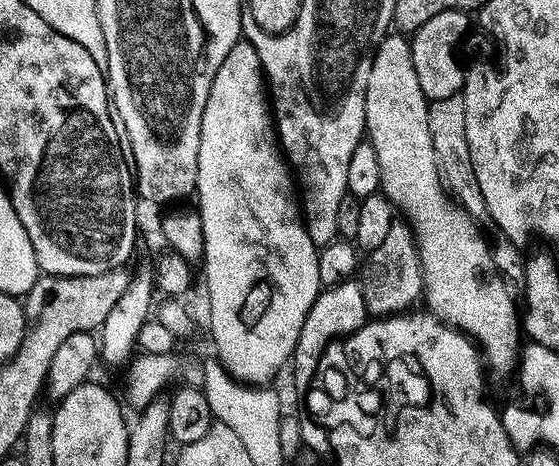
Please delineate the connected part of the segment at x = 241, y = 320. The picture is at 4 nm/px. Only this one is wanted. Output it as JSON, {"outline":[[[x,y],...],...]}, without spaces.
{"outline":[[[242,41],[230,49],[230,57],[222,61],[222,69],[214,77],[214,85],[210,89],[210,101],[206,101],[206,113],[202,117],[202,145],[198,157],[198,173],[200,174],[200,186],[198,188],[198,200],[200,206],[198,212],[205,229],[205,251],[202,258],[202,266],[208,274],[208,303],[212,306],[212,339],[216,342],[215,354],[232,378],[239,380],[245,385],[268,385],[271,379],[280,371],[283,363],[291,364],[295,349],[302,334],[302,327],[306,323],[306,317],[314,303],[322,292],[319,281],[319,257],[320,251],[310,241],[310,233],[304,225],[302,203],[298,198],[298,187],[294,182],[293,172],[278,146],[278,132],[274,122],[274,111],[270,106],[270,95],[266,90],[266,76],[264,66],[258,57],[258,49],[247,41]]]}

